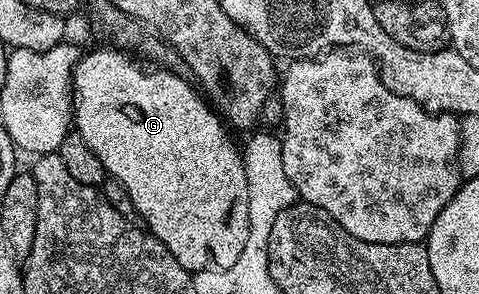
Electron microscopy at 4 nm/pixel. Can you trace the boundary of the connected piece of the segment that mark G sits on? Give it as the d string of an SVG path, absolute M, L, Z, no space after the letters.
M96 48L82 56L73 72L73 92L76 95L76 133L81 136L83 143L87 143L87 147L91 147L91 151L95 151L99 163L103 163L106 174L124 187L127 195L130 196L136 216L141 216L146 221L144 224L147 226L148 232L158 237L163 243L163 247L167 247L167 251L171 251L171 255L175 255L175 259L179 259L179 263L184 269L196 271L198 269L231 267L231 263L235 263L235 259L239 259L239 255L243 255L243 247L247 243L250 227L248 214L250 189L247 187L245 162L239 156L238 146L236 149L232 139L229 138L230 130L223 124L222 118L215 112L212 104L188 80L185 82L181 73L171 73L168 69L146 67L140 60L134 59L130 54L122 53L120 49Z

